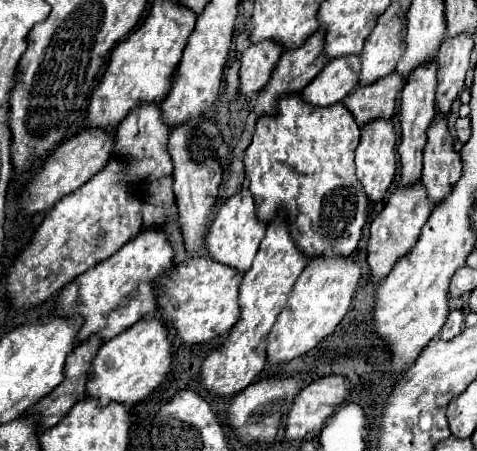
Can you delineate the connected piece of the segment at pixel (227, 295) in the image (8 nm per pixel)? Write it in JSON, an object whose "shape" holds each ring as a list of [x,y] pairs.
{"shape":[[[210,256],[188,258],[174,266],[172,272],[164,274],[162,280],[158,280],[156,302],[164,320],[172,322],[172,328],[182,336],[186,344],[202,344],[220,334],[228,334],[230,328],[240,320],[238,290],[242,276],[244,274],[236,268],[218,264]]]}

